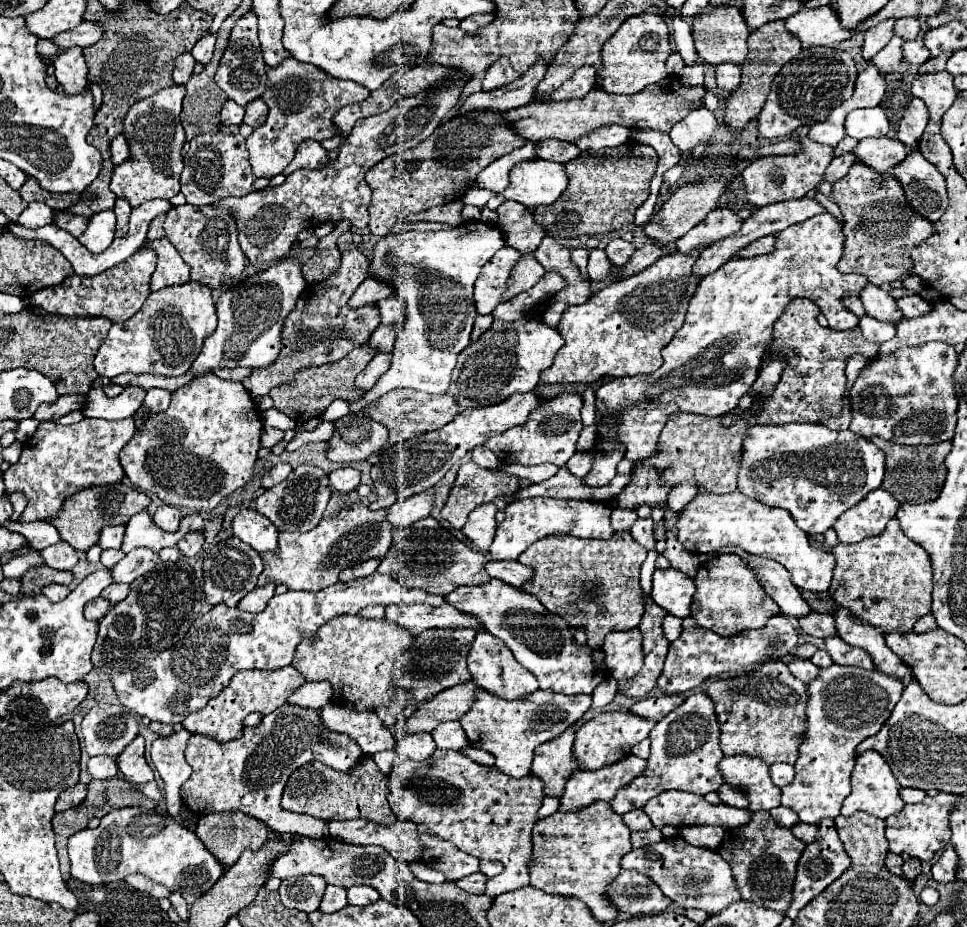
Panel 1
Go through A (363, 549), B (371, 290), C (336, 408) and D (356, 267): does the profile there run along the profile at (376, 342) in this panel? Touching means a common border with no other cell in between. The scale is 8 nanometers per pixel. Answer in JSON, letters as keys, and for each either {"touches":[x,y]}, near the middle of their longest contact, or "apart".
{"A":"apart","B":"apart","C":"apart","D":{"touches":[372,333]}}

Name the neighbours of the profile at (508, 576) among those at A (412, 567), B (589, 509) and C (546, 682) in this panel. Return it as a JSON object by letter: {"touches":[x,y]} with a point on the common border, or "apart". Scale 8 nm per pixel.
{"A":{"touches":[485,569]},"B":{"touches":[502,559]},"C":{"touches":[506,583]}}

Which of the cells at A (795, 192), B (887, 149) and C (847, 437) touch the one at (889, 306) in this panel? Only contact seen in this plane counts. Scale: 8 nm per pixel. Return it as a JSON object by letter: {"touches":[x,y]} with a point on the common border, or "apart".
{"A":"apart","B":"apart","C":"apart"}

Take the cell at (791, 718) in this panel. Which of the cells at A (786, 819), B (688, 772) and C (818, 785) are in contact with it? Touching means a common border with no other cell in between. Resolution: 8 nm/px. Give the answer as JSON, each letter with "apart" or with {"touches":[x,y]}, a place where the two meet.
{"A":"apart","B":{"touches":[718,721]},"C":{"touches":[805,723]}}

